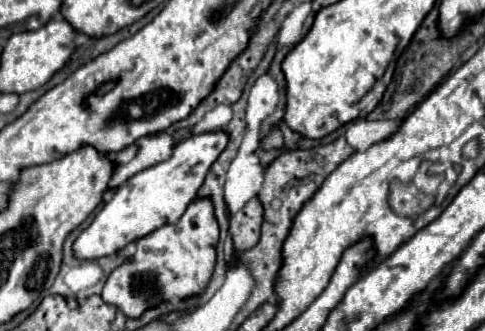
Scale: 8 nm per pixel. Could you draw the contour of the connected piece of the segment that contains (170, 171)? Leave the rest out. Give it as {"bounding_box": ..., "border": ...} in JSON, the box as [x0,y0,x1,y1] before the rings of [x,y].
{"bounding_box":[73,130,229,260],"border":[[[223,130],[191,136],[175,146],[169,160],[163,160],[131,176],[125,184],[121,184],[115,190],[115,194],[95,216],[91,226],[79,234],[79,238],[73,244],[75,256],[81,260],[97,260],[109,256],[125,248],[129,242],[139,240],[151,234],[153,230],[165,226],[167,222],[177,222],[185,208],[197,198],[197,190],[201,188],[211,164],[225,150],[227,142],[229,136]]]}

